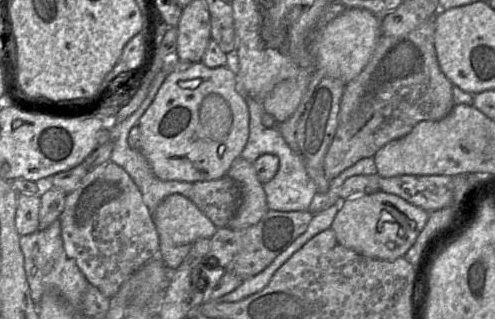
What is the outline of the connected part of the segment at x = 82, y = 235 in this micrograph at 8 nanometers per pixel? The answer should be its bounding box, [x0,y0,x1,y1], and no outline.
[58,161,159,299]

